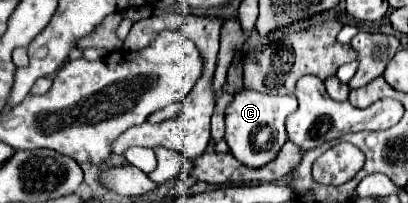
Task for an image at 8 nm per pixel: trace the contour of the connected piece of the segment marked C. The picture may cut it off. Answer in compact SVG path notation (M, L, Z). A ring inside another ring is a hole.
M236 90L234 100L226 108L226 142L242 164L250 168L260 168L268 164L272 158L276 158L282 144L288 140L284 122L286 118L298 108L298 100L294 96L278 96L278 94L264 94L256 90ZM258 134L270 134L268 142L260 142L258 146Z

